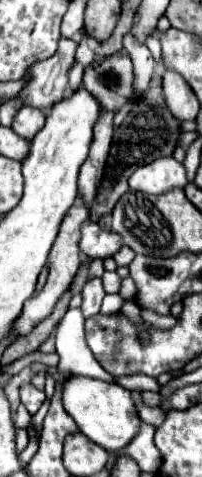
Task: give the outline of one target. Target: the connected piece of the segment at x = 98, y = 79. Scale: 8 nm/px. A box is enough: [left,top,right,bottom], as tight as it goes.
[83,56,135,112]

